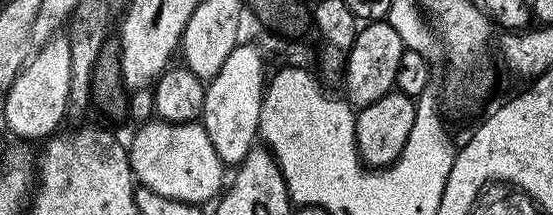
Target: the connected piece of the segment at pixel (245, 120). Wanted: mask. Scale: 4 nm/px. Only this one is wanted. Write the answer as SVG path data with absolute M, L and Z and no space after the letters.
M239 44L232 48L232 52L228 52L228 60L224 60L220 72L216 72L216 76L206 82L206 95L204 96L204 108L200 123L207 130L208 137L212 140L212 145L216 150L216 155L219 156L226 168L241 166L248 156L248 152L255 149L256 143L259 141L258 125L262 111L262 95L266 93L268 85L264 70L264 59L257 45Z

